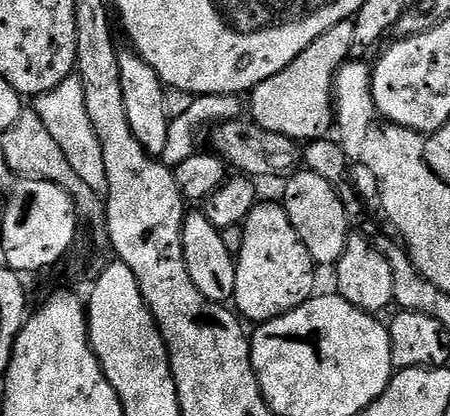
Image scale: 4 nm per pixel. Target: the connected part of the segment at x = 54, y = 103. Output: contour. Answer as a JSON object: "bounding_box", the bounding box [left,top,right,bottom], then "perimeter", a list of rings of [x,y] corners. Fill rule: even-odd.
{"bounding_box":[33,76,109,196],"perimeter":[[[77,76],[62,81],[62,85],[39,95],[33,102],[33,110],[42,119],[42,123],[50,132],[52,138],[61,147],[76,174],[88,184],[98,195],[105,196],[109,189],[106,180],[106,167],[103,164],[102,147],[94,133],[93,125],[86,112],[85,93],[82,90],[81,81]],[[35,103],[35,104],[34,104]]]}

